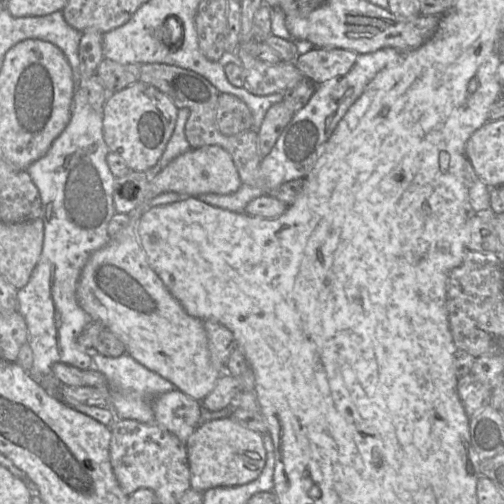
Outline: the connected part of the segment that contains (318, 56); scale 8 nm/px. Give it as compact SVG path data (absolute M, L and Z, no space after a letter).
M303 48L294 63L304 77L317 85L347 74L357 55L342 48Z

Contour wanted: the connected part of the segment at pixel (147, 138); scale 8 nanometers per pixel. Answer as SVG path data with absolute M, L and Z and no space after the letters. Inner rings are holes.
M141 81L118 92L108 93L102 108L102 131L109 152L120 156L130 171L148 171L165 149L174 130L177 111L167 95Z

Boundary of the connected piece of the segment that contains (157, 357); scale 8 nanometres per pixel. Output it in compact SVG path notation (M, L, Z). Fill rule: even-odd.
M139 208L128 214L130 219L127 225L114 237L110 237L105 246L90 255L78 280L77 301L92 321L100 322L105 329L117 336L128 355L170 381L176 389L201 402L215 388L217 381L226 371L215 368L211 362L204 322L184 310L147 263L137 234L137 222L141 212Z

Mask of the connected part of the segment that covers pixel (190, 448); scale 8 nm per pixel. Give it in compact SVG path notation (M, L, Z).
M231 417L201 423L186 442L191 488L205 492L215 487L244 485L258 478L267 456L262 436Z

